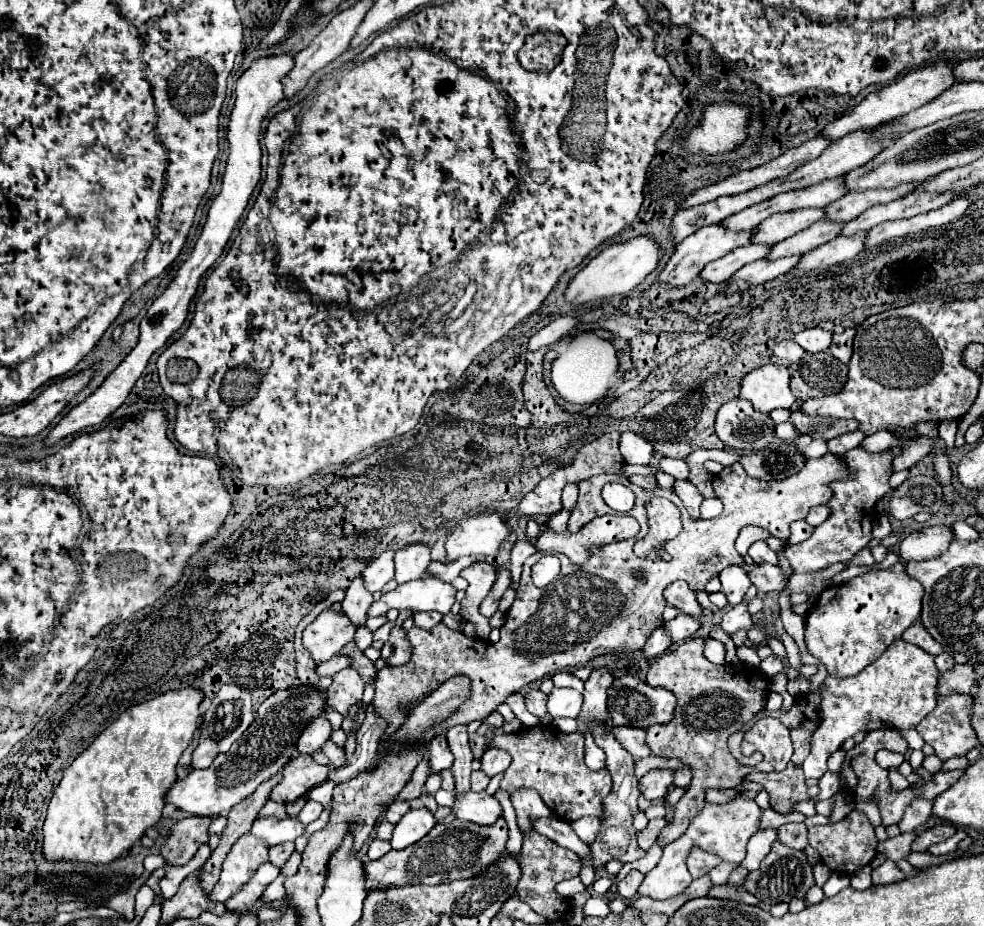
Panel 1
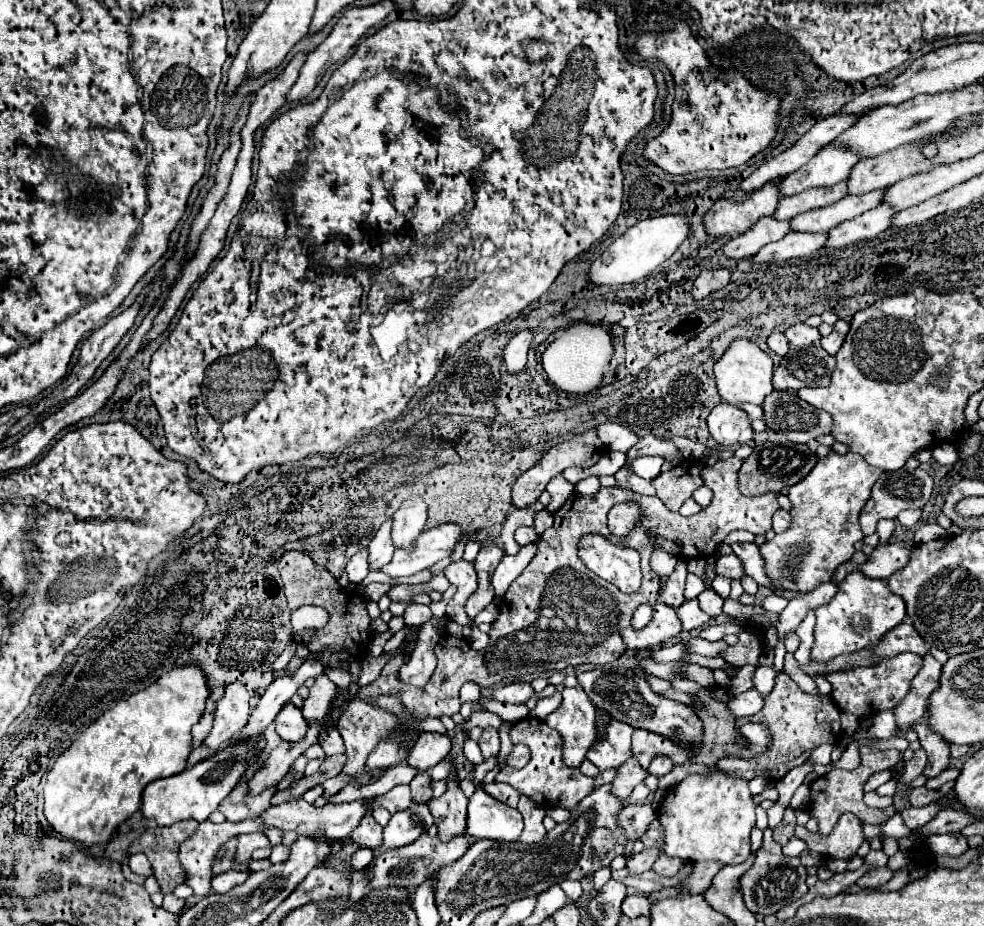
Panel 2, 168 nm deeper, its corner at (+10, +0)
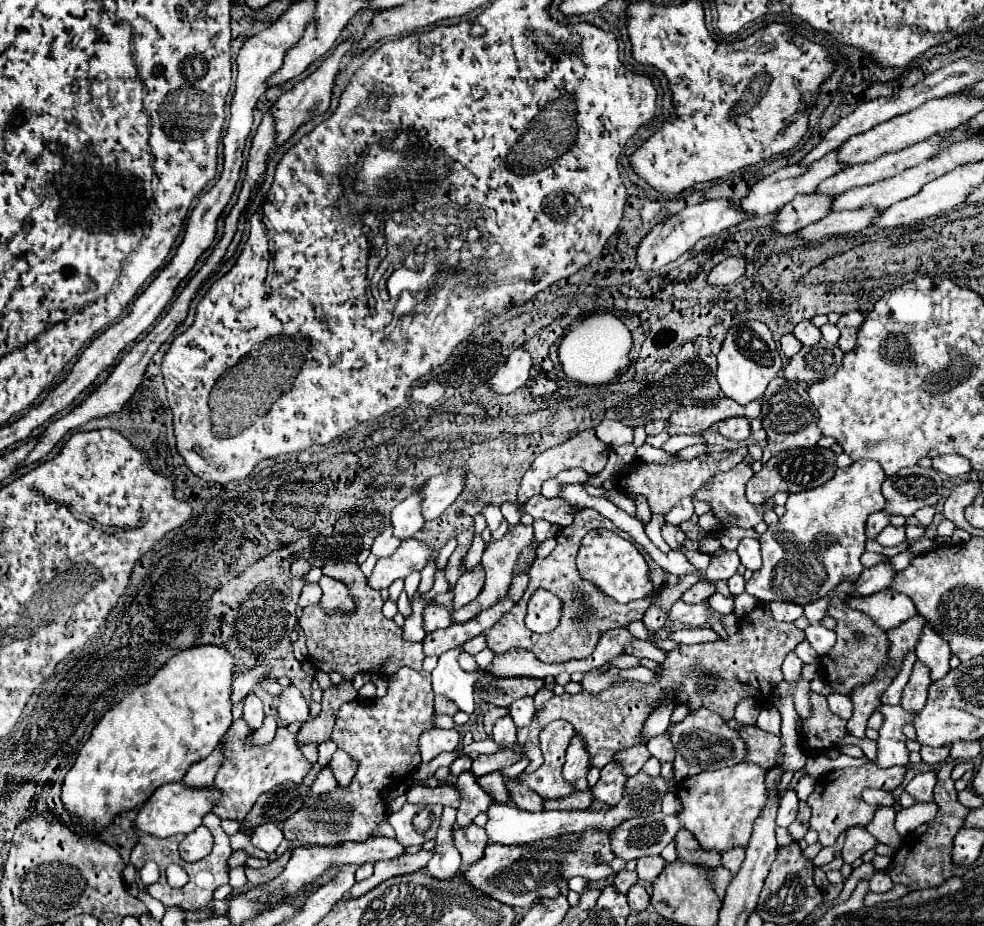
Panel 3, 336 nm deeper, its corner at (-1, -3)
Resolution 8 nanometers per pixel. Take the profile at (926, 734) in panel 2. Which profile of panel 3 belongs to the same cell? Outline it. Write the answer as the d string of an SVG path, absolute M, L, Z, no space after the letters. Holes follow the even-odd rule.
M933 772L927 774L917 774L909 784L907 784L907 792L915 798L915 802L923 804L923 802L933 802L933 786L937 782L937 776Z

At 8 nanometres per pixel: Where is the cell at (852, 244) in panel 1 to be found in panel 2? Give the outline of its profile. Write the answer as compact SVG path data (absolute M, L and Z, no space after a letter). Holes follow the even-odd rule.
M878 205L850 221L844 221L828 233L828 241L824 249L844 249L848 245L854 245L866 239L874 239L882 231L888 229L892 215L894 215L892 207Z

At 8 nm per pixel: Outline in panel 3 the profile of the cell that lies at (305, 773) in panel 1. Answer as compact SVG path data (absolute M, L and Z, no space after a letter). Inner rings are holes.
M333 740L321 742L321 744L319 744L319 764L325 766L325 764L331 760L331 756L335 754L335 750L337 750L337 744L335 744Z

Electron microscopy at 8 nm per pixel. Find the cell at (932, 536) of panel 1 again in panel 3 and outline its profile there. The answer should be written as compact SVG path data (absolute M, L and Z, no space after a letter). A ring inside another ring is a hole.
M881 562L873 568L865 568L861 578L857 578L857 582L853 584L853 592L849 596L863 598L863 596L871 596L875 592L881 592L881 590L889 588L893 576L895 576L895 570L889 562Z

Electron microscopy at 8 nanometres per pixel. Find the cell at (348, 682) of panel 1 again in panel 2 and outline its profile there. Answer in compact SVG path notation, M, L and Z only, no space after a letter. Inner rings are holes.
M322 673L320 677L316 677L316 683L314 683L314 687L310 687L310 695L304 701L304 707L302 707L304 717L322 721L328 715L330 703L334 697L338 697L338 687L336 687L336 683L332 683L328 679L326 673Z

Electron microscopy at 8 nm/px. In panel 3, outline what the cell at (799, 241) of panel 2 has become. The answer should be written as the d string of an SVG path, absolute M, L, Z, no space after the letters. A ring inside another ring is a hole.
M843 210L843 212L829 212L825 218L821 218L815 224L809 224L805 230L799 232L801 238L805 240L823 240L829 236L839 236L839 234L853 234L861 232L877 218L881 210Z

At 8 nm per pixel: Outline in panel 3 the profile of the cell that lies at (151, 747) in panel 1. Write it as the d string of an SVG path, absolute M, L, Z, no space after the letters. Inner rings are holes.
M199 644L181 650L171 656L145 684L103 714L63 782L63 804L79 818L81 826L95 826L99 830L111 824L115 814L141 806L159 786L179 782L195 762L201 762L219 746L223 734L233 722L233 666L235 658L229 654L227 646Z

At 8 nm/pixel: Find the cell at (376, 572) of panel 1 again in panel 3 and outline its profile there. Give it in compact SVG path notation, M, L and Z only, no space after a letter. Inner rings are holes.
M417 488L413 494L409 494L401 504L397 504L391 512L391 522L393 522L393 532L401 540L413 536L421 526L425 524L423 514L421 514L421 488Z

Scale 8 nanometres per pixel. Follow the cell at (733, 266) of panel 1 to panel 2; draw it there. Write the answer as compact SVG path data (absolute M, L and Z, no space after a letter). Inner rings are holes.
M764 217L746 233L730 239L724 245L724 255L734 261L754 257L766 243L782 239L782 235L786 235L788 231L790 231L790 221L776 221L772 217Z

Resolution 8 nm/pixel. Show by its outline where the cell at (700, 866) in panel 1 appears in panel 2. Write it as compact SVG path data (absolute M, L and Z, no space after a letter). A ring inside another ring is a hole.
M664 853L660 855L660 859L654 863L654 871L664 875L664 877L674 877L680 873L680 869L684 867L686 863L682 859L674 859L674 857L664 857Z

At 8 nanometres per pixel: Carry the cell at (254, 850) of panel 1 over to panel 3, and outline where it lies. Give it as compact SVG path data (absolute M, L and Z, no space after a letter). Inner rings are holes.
M265 822L265 824L255 828L251 840L253 840L253 846L257 846L257 848L261 848L261 850L265 850L269 854L269 852L275 852L277 846L281 844L283 832L281 832L281 828L277 824Z

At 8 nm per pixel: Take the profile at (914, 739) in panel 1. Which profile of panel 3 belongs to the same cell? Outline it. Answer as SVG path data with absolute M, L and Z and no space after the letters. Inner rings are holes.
M910 652L904 659L902 668L881 697L881 703L887 705L899 705L903 688L909 680L912 667L917 660L915 652Z

